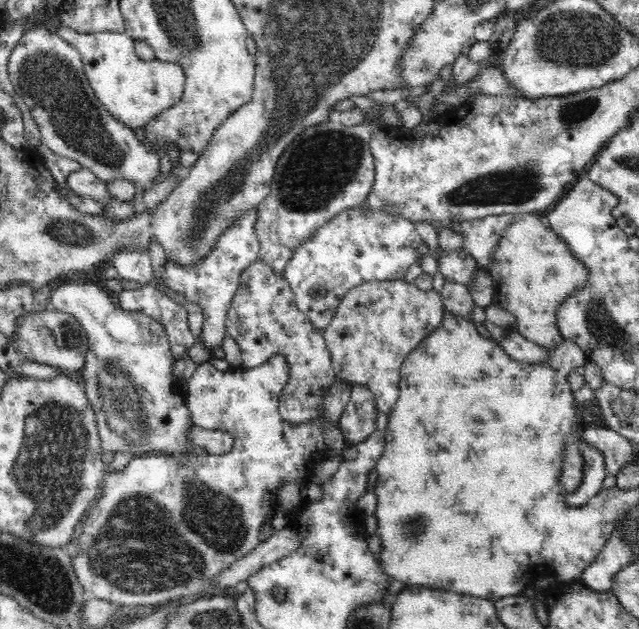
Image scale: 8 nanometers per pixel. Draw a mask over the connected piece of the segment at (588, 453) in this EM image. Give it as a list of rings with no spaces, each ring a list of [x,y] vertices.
[[[582,440],[579,449],[584,457],[584,466],[582,466],[584,478],[582,478],[582,484],[577,492],[566,495],[565,501],[568,506],[584,506],[590,498],[594,498],[600,492],[607,476],[604,455],[598,448],[592,447]]]

